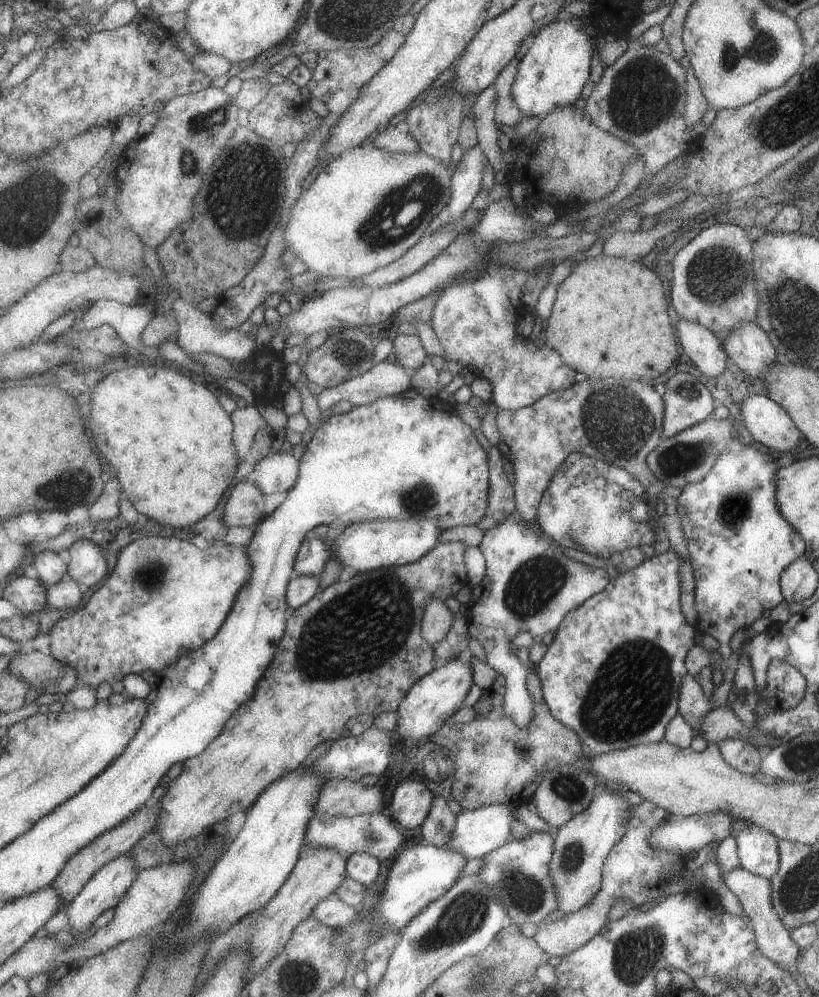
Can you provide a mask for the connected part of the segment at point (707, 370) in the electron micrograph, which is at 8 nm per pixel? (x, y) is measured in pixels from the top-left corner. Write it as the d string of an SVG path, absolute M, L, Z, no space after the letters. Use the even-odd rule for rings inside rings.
M683 319L677 320L673 328L679 352L684 352L701 374L711 379L723 374L729 358L710 330Z

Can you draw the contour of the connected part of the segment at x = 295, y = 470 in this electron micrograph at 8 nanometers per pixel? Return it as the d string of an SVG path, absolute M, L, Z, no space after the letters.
M287 449L255 463L257 477L255 482L265 494L289 492L296 484L300 475L300 460L297 460Z

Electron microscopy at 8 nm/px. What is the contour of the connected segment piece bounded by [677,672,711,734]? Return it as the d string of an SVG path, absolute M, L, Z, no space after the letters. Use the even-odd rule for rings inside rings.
M685 673L680 682L678 692L678 712L680 719L687 722L695 732L698 732L700 718L711 708L709 699L703 694L697 677Z

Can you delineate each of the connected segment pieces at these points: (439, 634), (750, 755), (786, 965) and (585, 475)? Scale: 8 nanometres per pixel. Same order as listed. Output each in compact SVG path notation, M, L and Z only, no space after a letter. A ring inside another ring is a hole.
M431 599L426 606L422 635L432 645L441 642L448 637L454 623L454 613L444 600Z
M724 738L716 745L722 759L731 768L751 776L760 770L762 756L751 743L736 738Z
M740 865L723 871L720 875L724 885L737 897L744 915L751 921L755 933L756 948L759 949L759 952L776 963L777 966L781 966L783 970L788 972L795 970L799 948L793 942L789 929L781 924L773 910L769 881L765 877L754 875Z
M571 453L552 476L538 510L541 530L561 547L593 554L608 559L614 552L625 548L653 545L655 530L645 522L633 522L629 512L619 504L621 490L640 490L642 484L625 469L595 460L583 453Z

